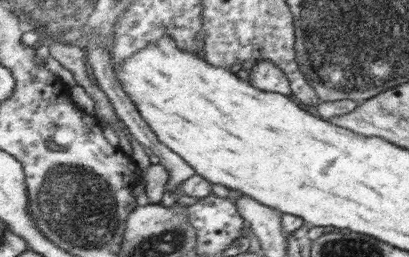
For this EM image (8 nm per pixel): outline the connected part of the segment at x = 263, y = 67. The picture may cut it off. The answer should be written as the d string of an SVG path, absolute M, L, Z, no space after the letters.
M271 61L255 62L249 74L249 81L262 91L291 97L291 87L286 74L280 66L274 65Z

